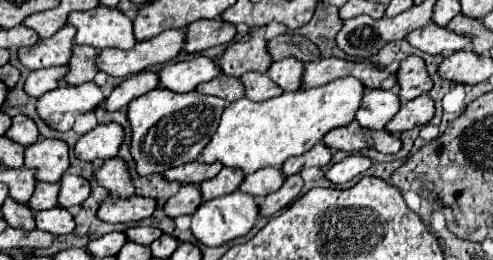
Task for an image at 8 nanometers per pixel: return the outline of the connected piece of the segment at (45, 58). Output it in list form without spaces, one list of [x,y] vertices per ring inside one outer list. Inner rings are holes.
[[[63,26],[59,32],[55,32],[51,38],[39,40],[33,46],[19,48],[19,62],[29,68],[49,68],[49,66],[65,66],[69,62],[69,52],[73,48],[73,26]]]

